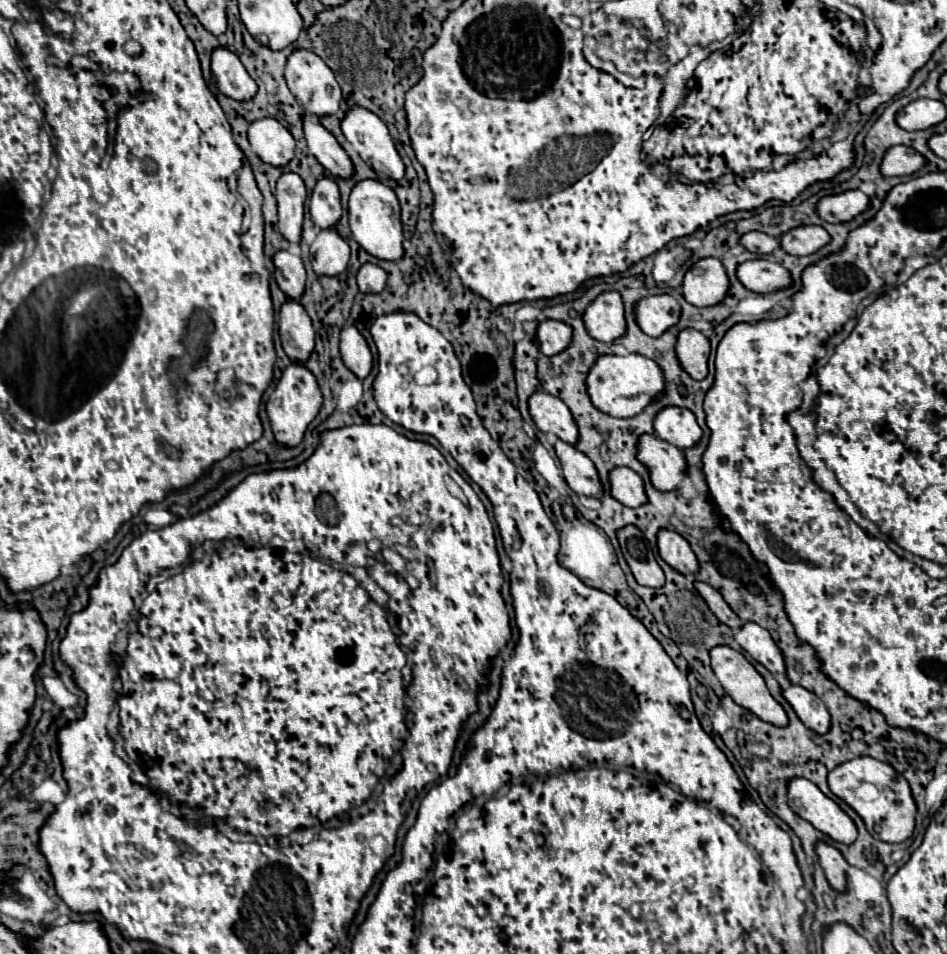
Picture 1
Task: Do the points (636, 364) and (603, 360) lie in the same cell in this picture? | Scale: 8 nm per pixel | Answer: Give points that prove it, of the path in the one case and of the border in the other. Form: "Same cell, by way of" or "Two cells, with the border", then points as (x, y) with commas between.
Same cell, by way of (620, 365)

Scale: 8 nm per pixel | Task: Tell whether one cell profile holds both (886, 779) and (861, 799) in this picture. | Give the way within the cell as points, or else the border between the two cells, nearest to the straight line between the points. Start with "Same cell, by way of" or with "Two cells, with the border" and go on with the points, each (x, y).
Same cell, by way of (878, 803)

